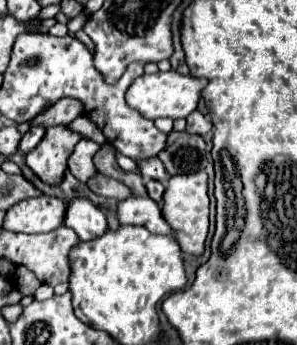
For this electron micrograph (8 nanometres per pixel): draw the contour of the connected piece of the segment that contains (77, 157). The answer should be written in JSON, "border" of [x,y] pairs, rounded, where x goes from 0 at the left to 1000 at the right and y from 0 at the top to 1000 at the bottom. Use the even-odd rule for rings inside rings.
{"border":[[[269,403],[229,461],[229,490],[242,496],[242,507],[269,525],[296,525],[303,513],[323,507],[323,484],[310,472],[310,455],[323,443],[323,414],[303,403]]]}

